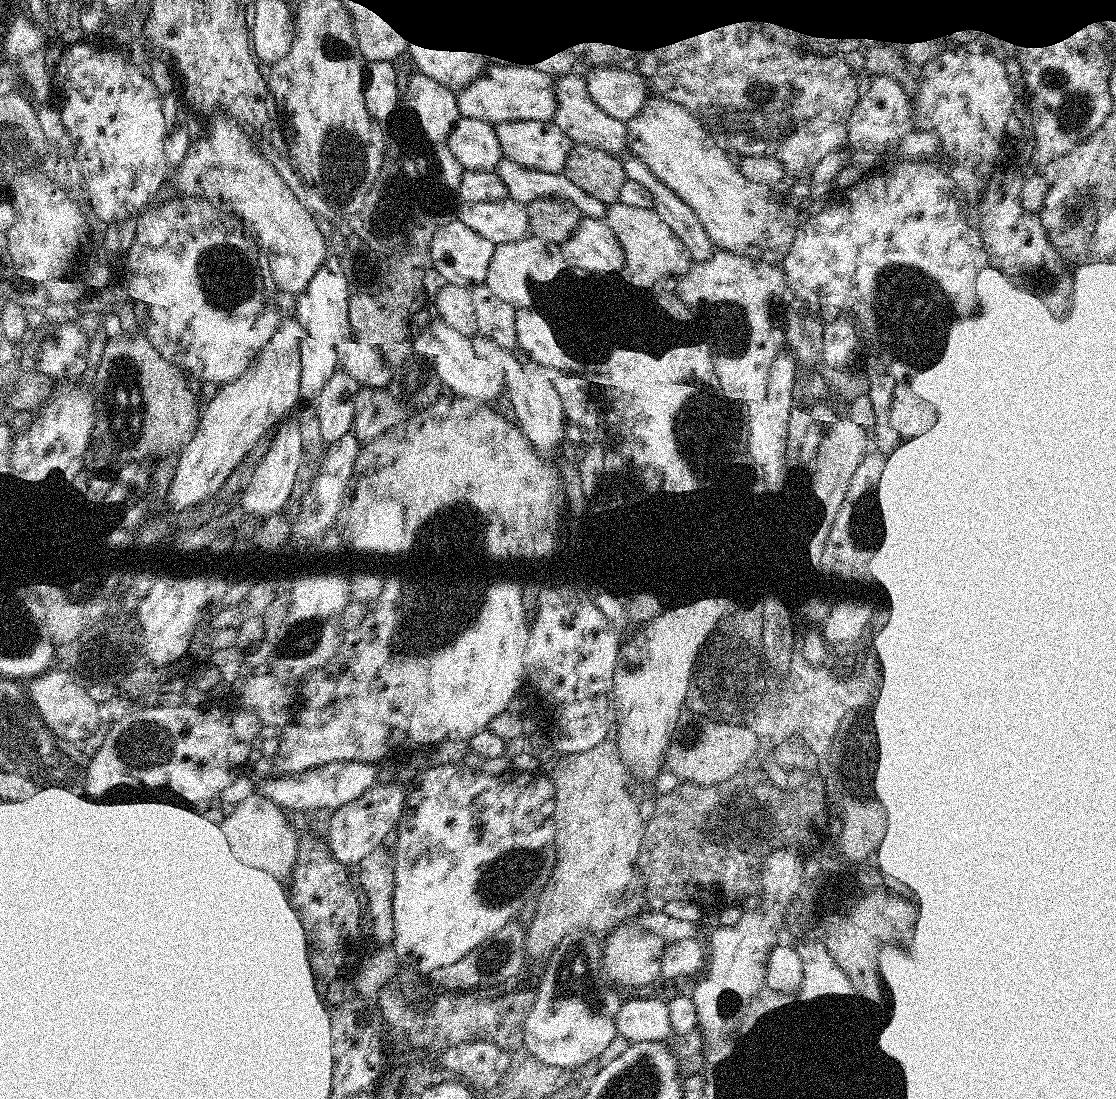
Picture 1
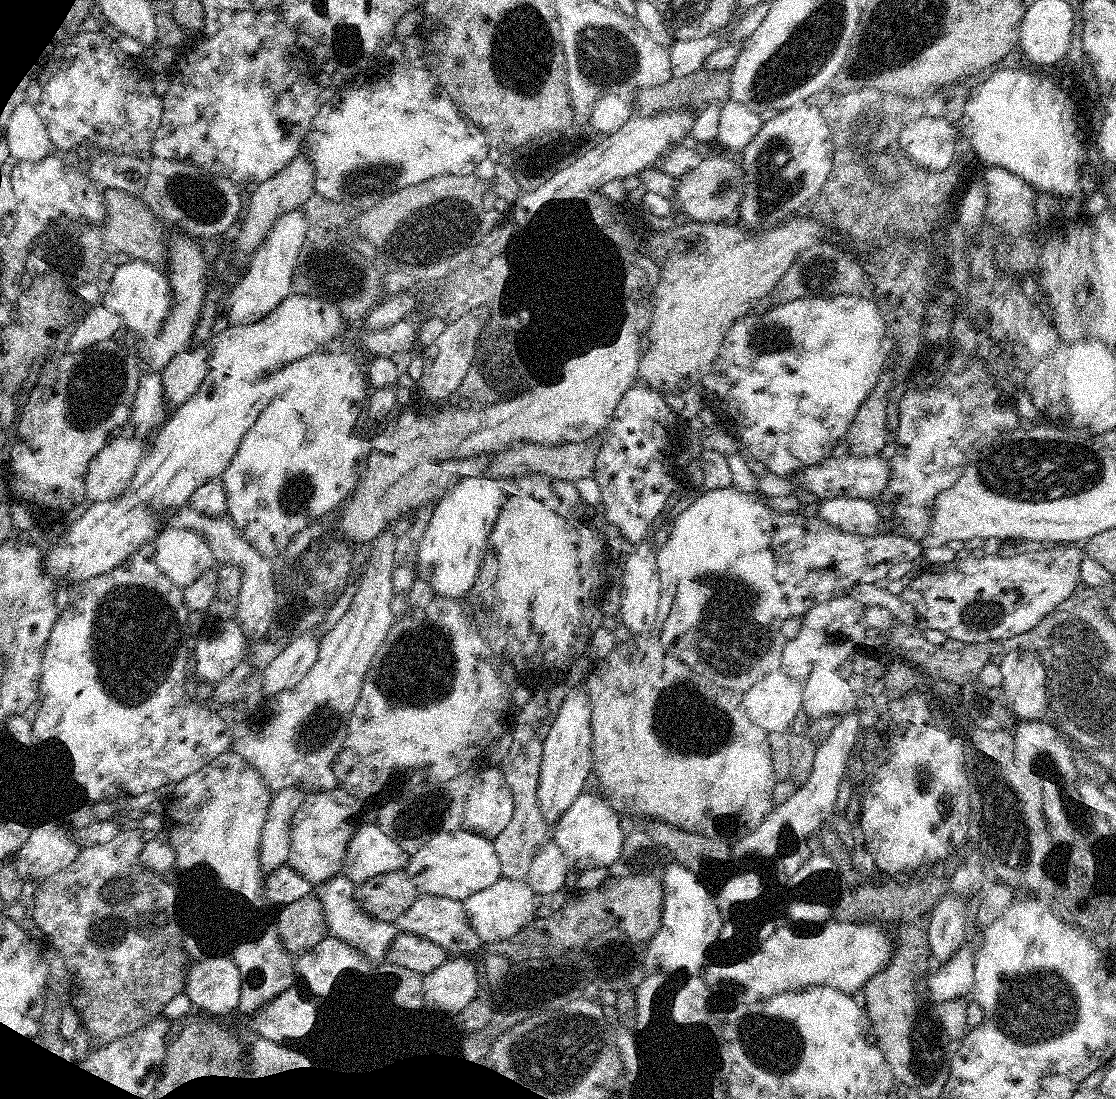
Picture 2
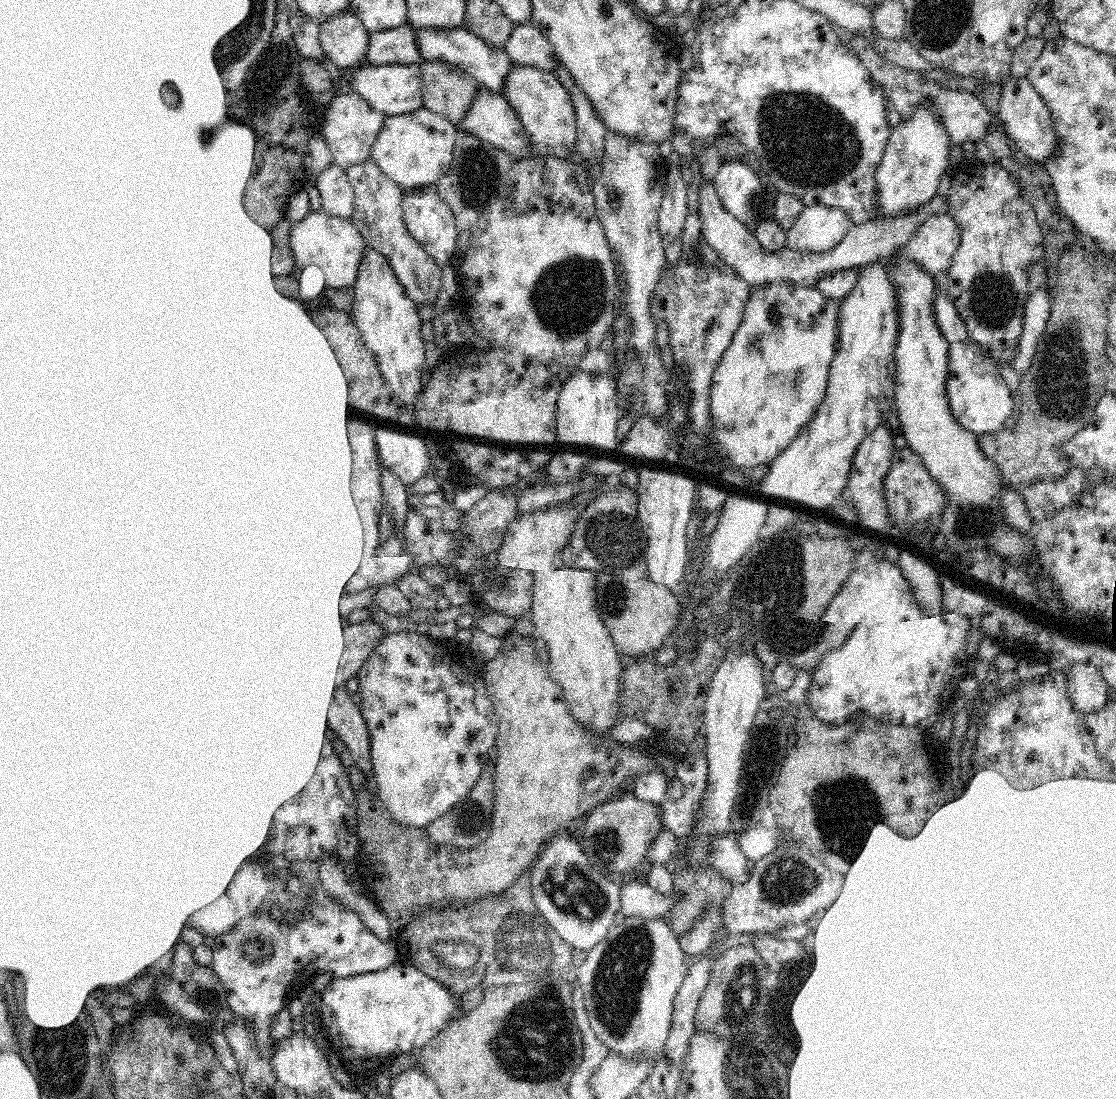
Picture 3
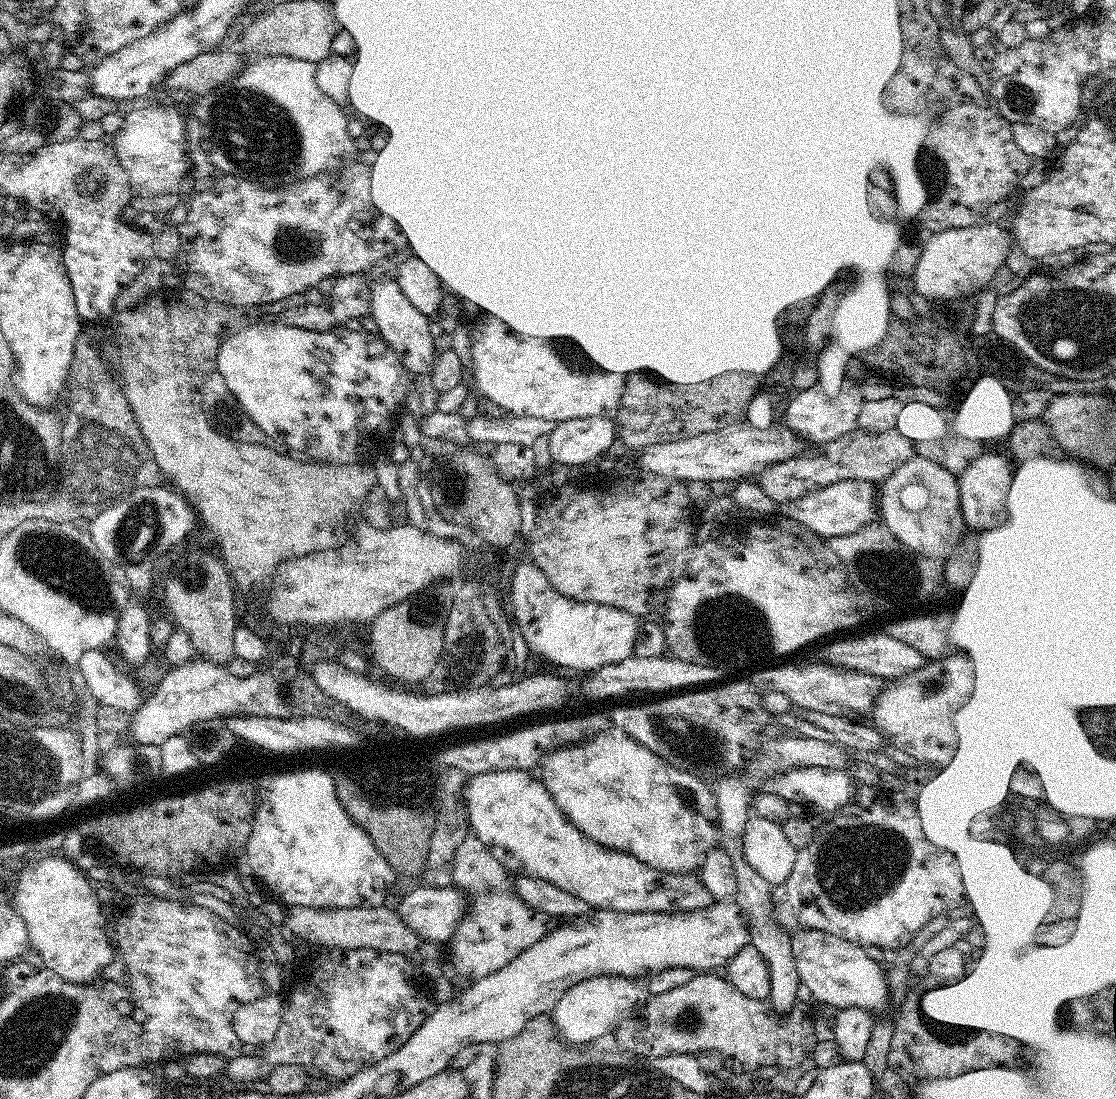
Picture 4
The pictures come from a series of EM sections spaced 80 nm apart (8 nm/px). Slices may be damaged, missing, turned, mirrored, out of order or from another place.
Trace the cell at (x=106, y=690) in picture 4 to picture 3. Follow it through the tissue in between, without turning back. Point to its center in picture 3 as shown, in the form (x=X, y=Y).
(x=700, y=938)

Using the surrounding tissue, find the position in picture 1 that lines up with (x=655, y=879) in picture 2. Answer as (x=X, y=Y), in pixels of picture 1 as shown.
(x=401, y=357)

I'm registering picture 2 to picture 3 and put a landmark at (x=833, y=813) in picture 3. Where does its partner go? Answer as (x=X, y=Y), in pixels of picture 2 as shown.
(x=532, y=70)

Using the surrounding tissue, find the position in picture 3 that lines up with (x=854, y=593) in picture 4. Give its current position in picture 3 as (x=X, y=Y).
(x=502, y=198)

